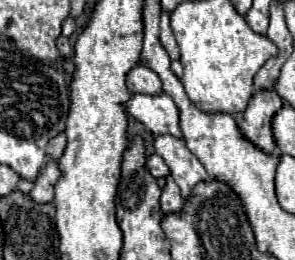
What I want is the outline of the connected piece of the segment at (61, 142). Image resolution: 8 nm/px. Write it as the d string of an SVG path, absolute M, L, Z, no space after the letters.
M57 134L53 140L49 140L47 144L47 154L53 158L53 160L59 160L63 156L63 150L65 150L65 144L67 144L67 138L65 134Z

